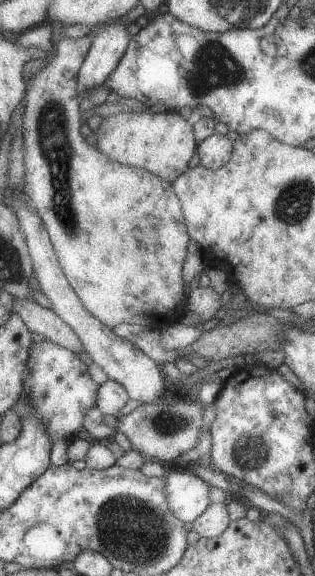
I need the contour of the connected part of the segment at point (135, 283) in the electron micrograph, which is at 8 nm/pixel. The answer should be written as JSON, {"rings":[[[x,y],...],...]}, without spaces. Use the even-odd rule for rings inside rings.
{"rings":[[[57,35],[54,39],[53,48],[55,56],[51,58],[51,62],[45,68],[35,72],[28,82],[28,95],[26,96],[28,110],[24,127],[26,131],[26,160],[28,167],[26,190],[30,197],[31,207],[39,214],[49,234],[69,285],[73,288],[79,301],[89,314],[111,329],[114,329],[117,325],[127,323],[161,331],[178,323],[188,306],[188,295],[185,293],[186,284],[183,280],[183,262],[185,262],[191,238],[185,220],[183,220],[181,202],[175,195],[171,183],[158,178],[147,170],[121,165],[119,162],[102,154],[96,147],[90,146],[81,135],[80,128],[83,123],[83,117],[79,114],[78,75],[86,61],[86,56],[89,54],[92,43],[93,40],[89,35],[77,39]]]}

